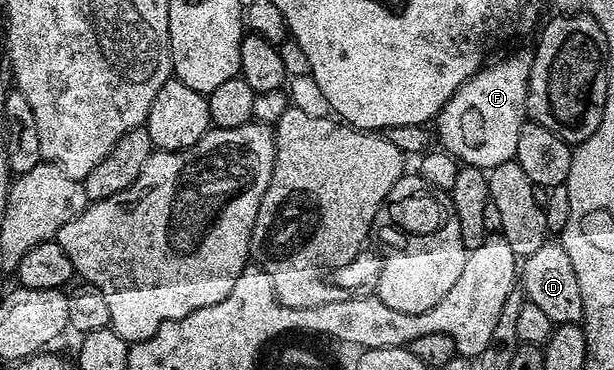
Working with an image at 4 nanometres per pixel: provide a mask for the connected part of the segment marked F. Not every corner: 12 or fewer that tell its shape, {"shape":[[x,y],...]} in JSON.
{"shape":[[532,52],[492,62],[434,120],[468,167],[512,162]]}

